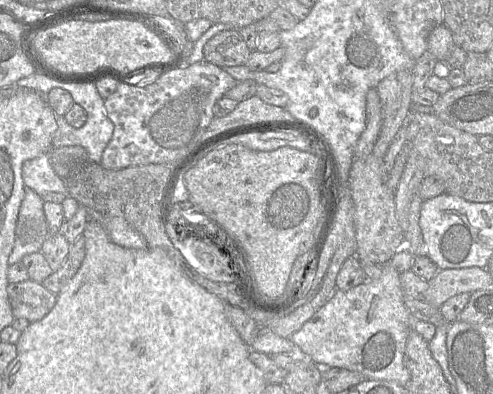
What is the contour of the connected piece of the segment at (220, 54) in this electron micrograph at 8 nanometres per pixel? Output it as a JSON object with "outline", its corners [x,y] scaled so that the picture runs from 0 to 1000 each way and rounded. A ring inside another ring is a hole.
{"outline":[[[485,76],[444,81],[412,119],[414,152],[446,173],[497,165],[507,135]]]}

